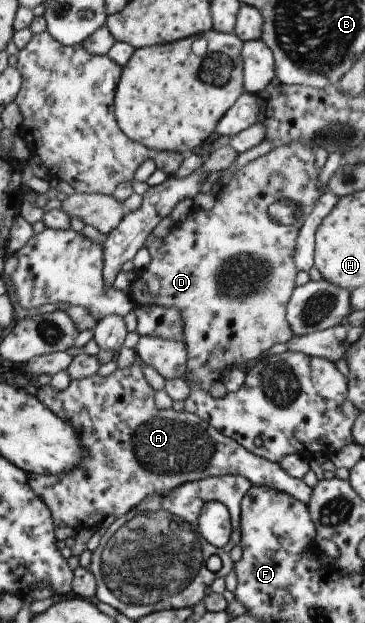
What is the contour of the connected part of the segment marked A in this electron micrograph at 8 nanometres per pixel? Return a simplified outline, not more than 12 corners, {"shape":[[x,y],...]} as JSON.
{"shape":[[133,363],[35,395],[80,437],[25,472],[54,528],[121,516],[187,481],[311,492],[193,413],[157,409]]}

